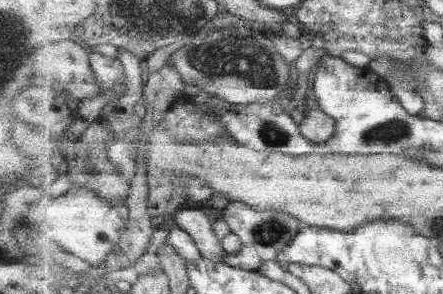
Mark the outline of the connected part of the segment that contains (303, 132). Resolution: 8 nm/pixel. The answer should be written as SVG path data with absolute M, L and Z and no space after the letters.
M317 107L315 110L305 111L305 118L299 124L301 141L312 144L328 143L335 135L336 119Z

